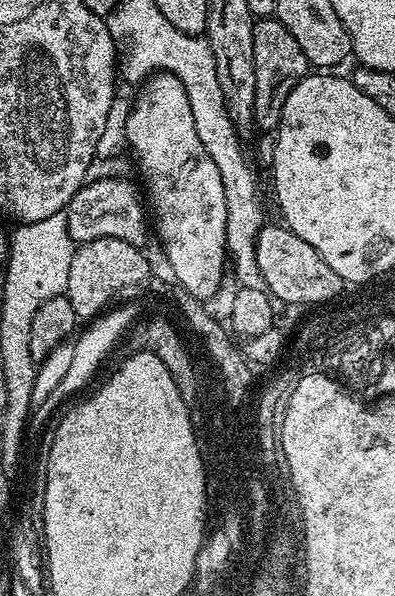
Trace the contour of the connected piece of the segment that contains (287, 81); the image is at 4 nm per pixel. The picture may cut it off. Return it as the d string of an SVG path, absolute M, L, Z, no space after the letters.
M277 18L259 19L252 30L252 39L252 58L256 62L256 98L252 102L254 127L259 133L262 131L270 134L278 127L284 110L284 102L288 102L288 94L292 94L296 85L308 75L308 63L303 50L300 50L300 45L296 43L296 38L292 38L288 26L281 24Z

